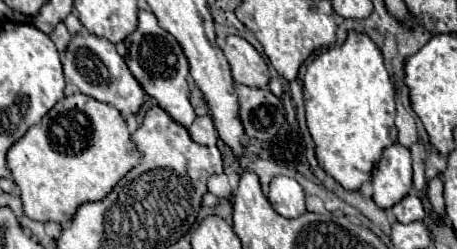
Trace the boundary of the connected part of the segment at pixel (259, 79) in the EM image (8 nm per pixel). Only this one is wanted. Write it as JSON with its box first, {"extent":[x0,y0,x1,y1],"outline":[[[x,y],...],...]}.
{"extent":[223,35,269,87],"outline":[[[229,35],[223,53],[229,61],[235,83],[243,83],[249,87],[267,87],[269,83],[267,63],[249,41],[237,35]]]}

